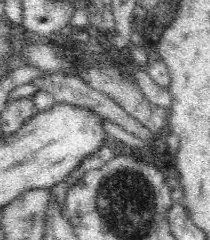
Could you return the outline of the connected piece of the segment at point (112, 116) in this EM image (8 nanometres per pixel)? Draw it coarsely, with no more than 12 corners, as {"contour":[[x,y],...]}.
{"contour":[[48,74],[32,81],[38,90],[96,112],[134,136],[155,134],[112,98],[79,75]]}

